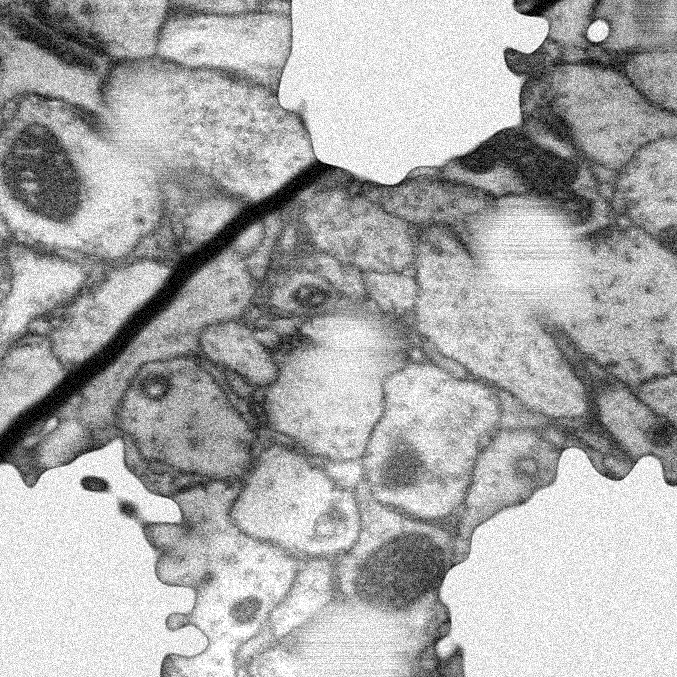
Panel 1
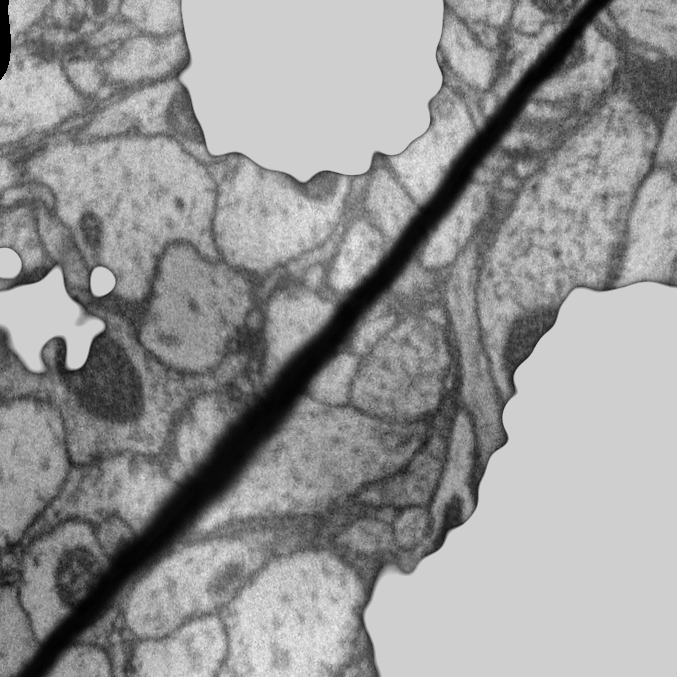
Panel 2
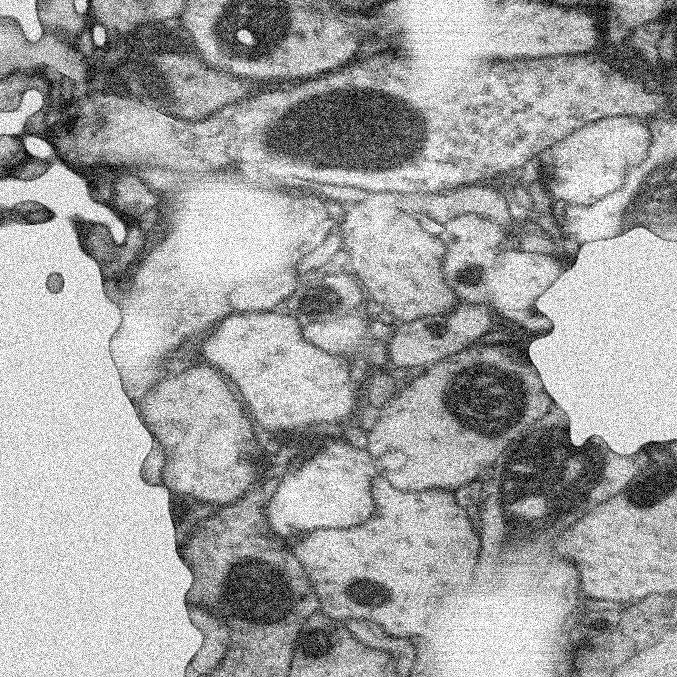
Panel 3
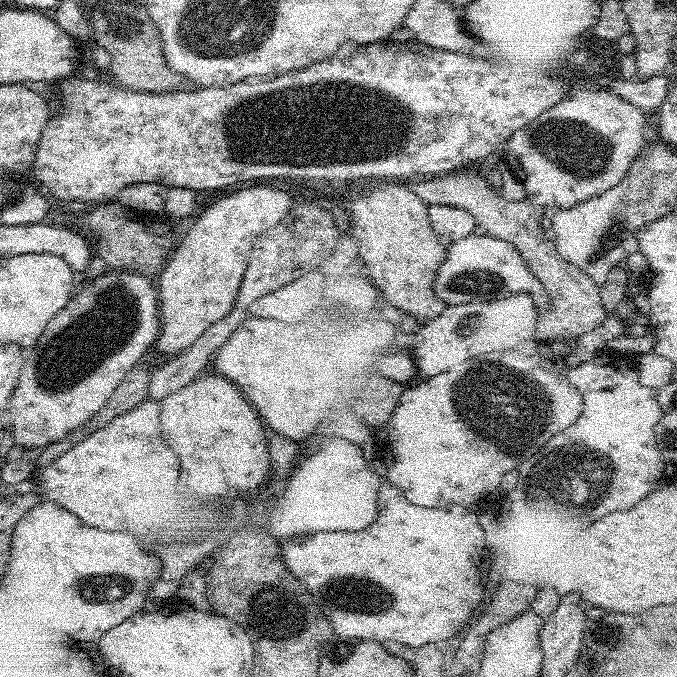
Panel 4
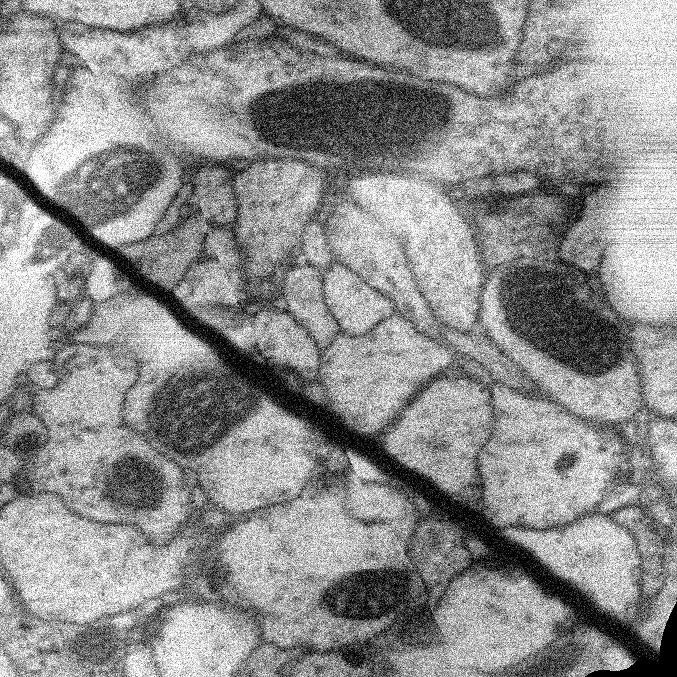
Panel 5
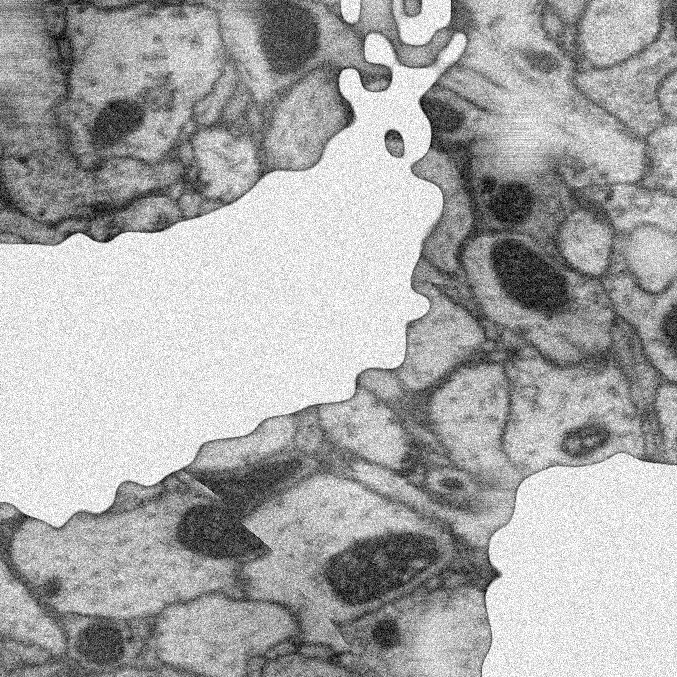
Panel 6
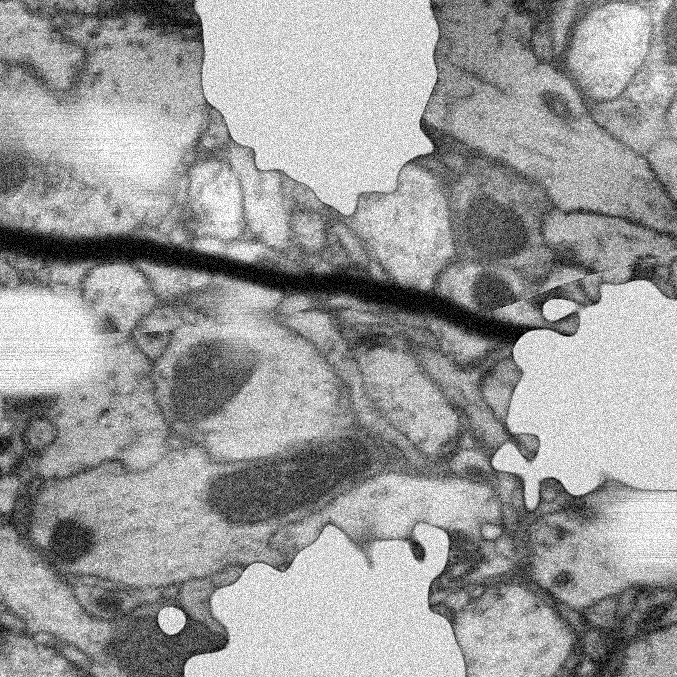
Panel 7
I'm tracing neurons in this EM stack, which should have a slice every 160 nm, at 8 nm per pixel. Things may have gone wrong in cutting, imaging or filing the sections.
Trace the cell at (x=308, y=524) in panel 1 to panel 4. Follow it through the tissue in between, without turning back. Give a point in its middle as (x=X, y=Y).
(x=335, y=491)

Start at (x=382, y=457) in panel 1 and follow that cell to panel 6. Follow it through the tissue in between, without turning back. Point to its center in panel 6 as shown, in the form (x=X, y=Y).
(x=468, y=415)

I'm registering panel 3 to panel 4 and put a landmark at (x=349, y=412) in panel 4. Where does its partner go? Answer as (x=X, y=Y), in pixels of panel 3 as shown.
(x=329, y=402)

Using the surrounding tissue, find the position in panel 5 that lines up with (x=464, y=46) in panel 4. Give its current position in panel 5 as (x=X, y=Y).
(x=193, y=38)

